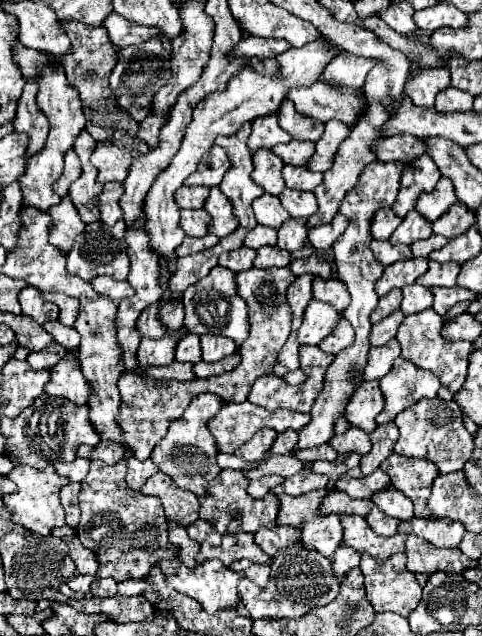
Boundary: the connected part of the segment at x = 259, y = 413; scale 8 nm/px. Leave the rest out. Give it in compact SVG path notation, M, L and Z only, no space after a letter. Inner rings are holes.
M244 401L244 403L228 403L228 405L224 405L220 409L220 413L208 421L208 429L216 439L218 451L233 454L240 445L244 445L262 427L272 427L274 431L286 431L286 429L300 431L308 421L310 421L308 413L296 413L296 411L286 411L286 409L266 411L264 407L258 407L258 405L250 403L250 401Z

